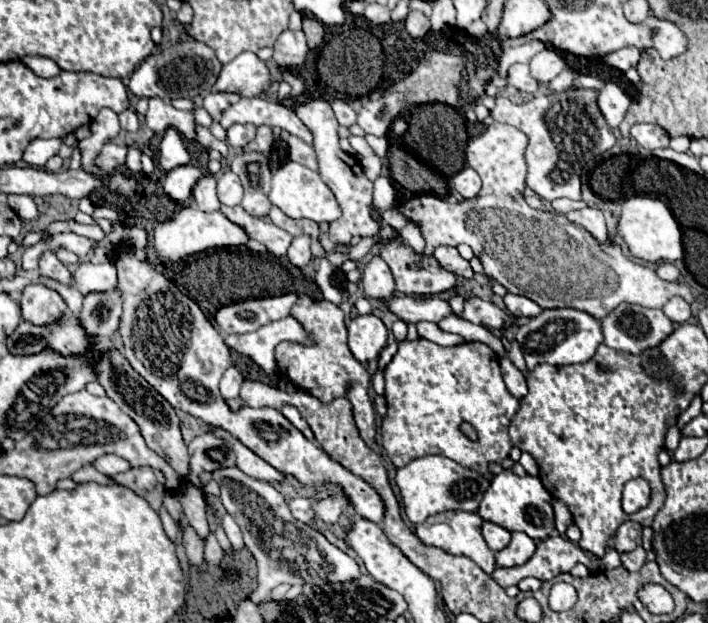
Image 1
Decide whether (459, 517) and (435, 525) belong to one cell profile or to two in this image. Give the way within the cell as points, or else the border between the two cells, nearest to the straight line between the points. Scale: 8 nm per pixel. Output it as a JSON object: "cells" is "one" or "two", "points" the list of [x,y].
{"cells":"one","points":[[455,537]]}

